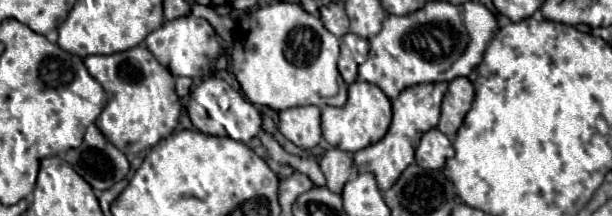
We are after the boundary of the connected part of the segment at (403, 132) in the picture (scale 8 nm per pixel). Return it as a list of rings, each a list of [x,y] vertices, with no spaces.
[[[422,83],[422,85],[412,85],[404,89],[398,95],[398,99],[392,101],[394,117],[392,117],[392,125],[388,133],[378,143],[354,153],[354,163],[358,171],[360,173],[372,171],[376,175],[380,191],[386,191],[388,187],[392,187],[392,183],[396,183],[402,171],[414,161],[414,151],[422,135],[438,125],[440,105],[442,105],[442,97],[446,89],[448,89],[448,83]]]

